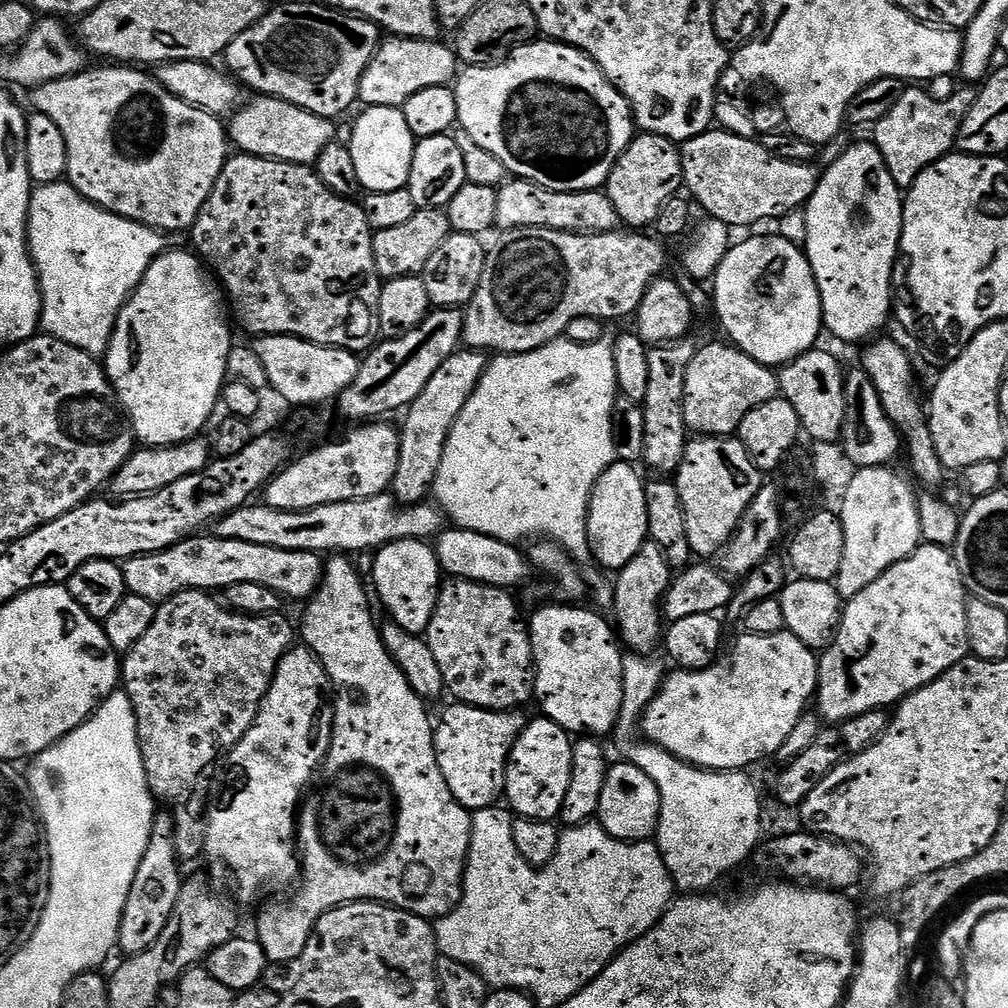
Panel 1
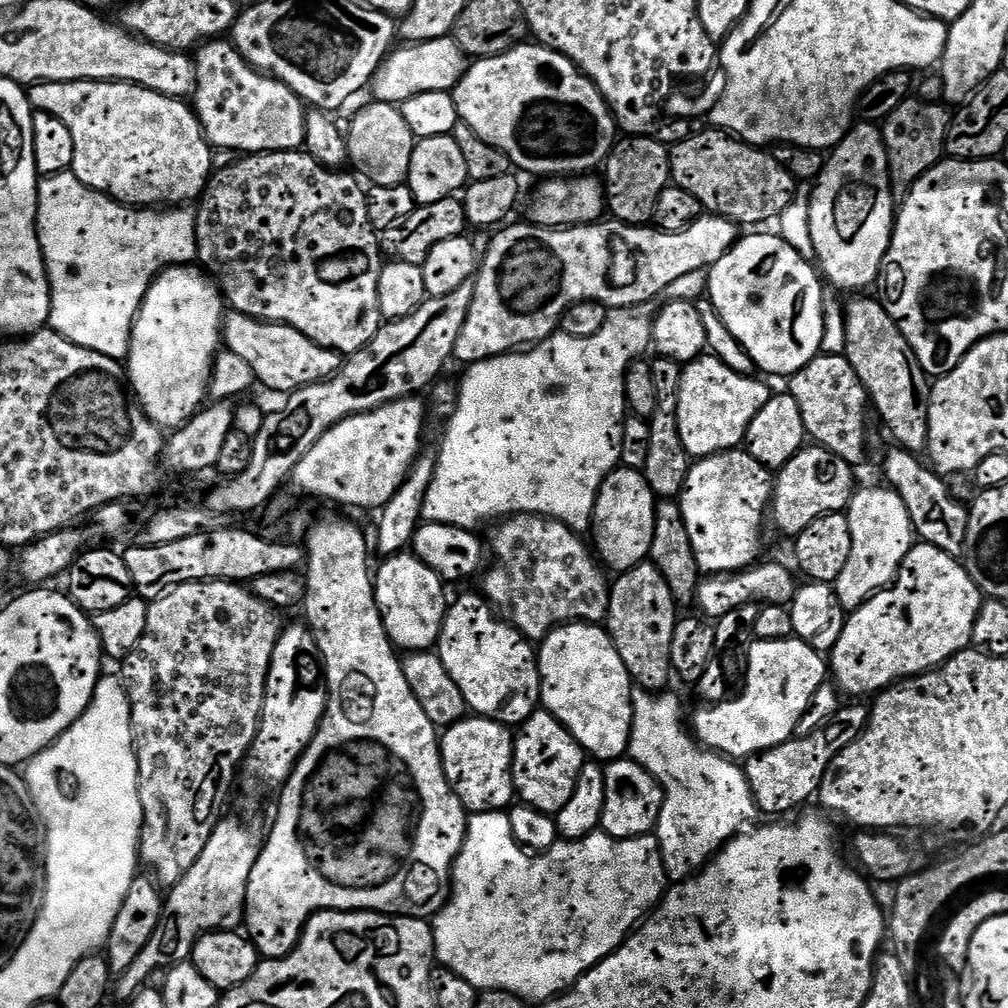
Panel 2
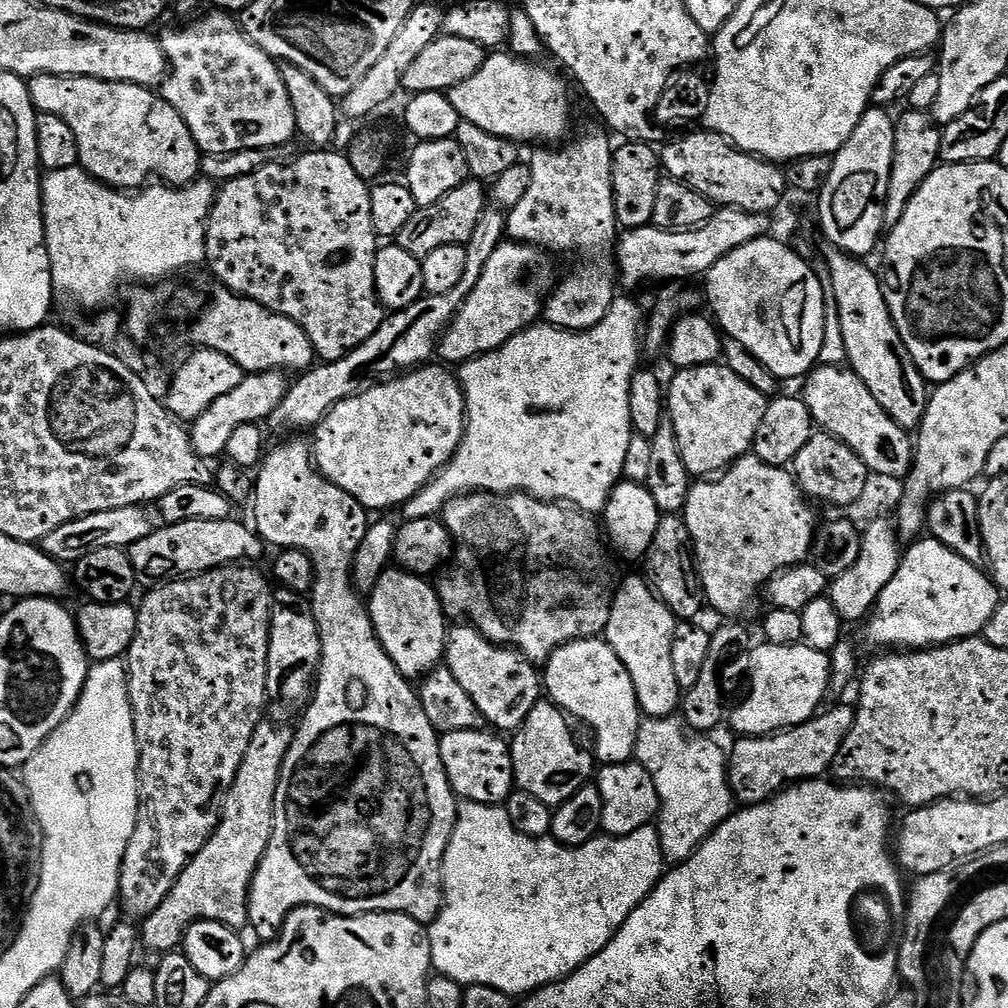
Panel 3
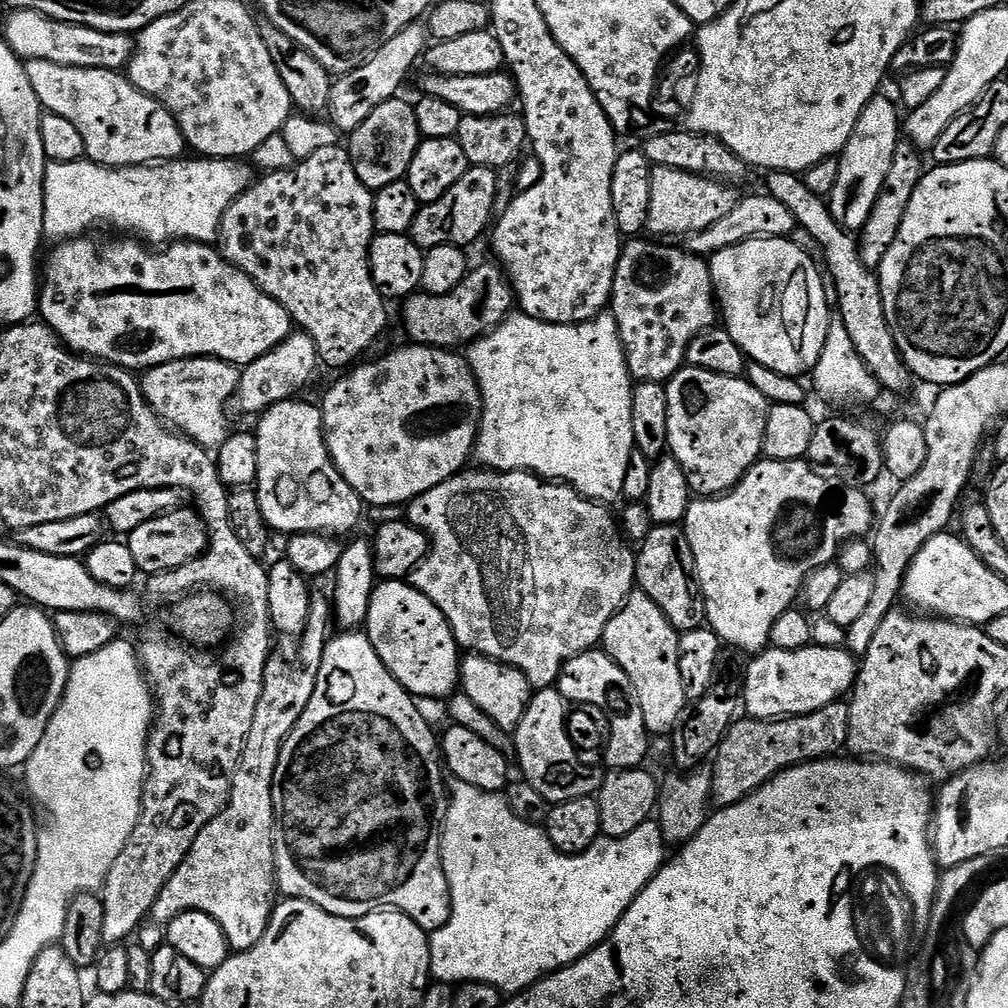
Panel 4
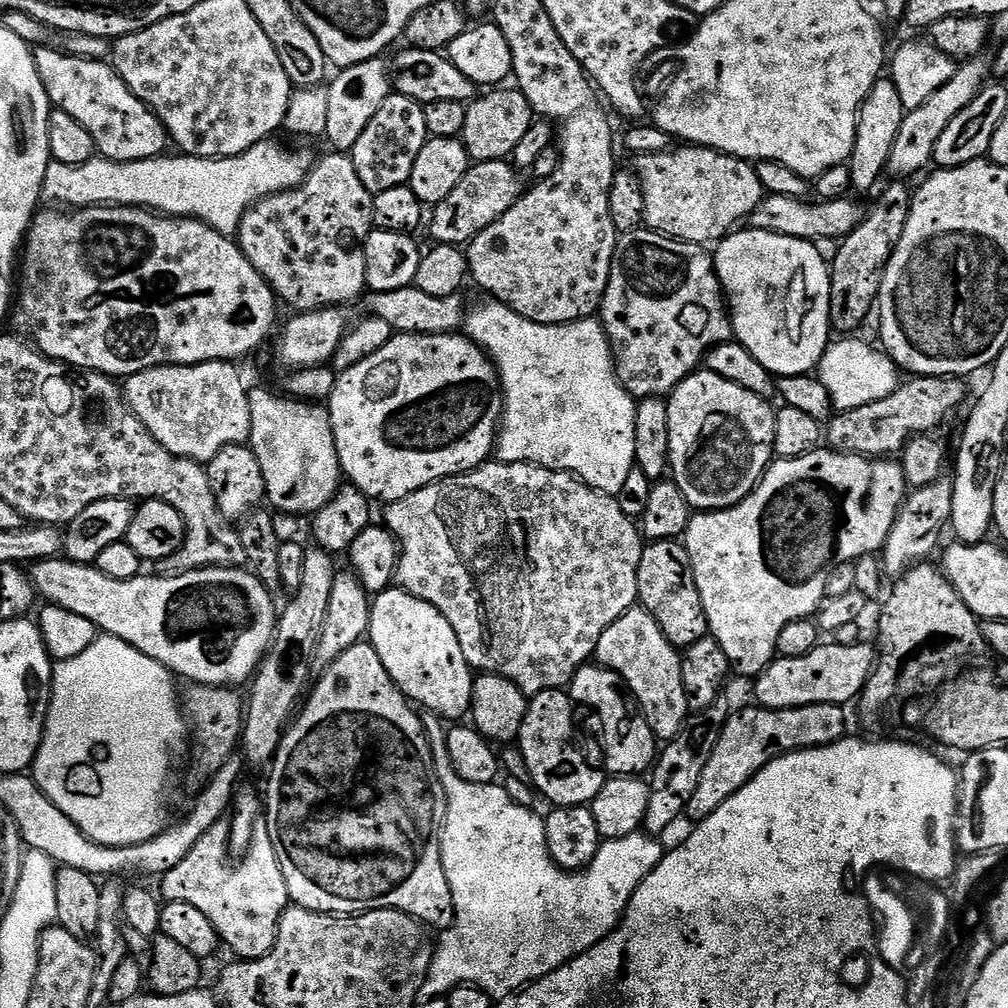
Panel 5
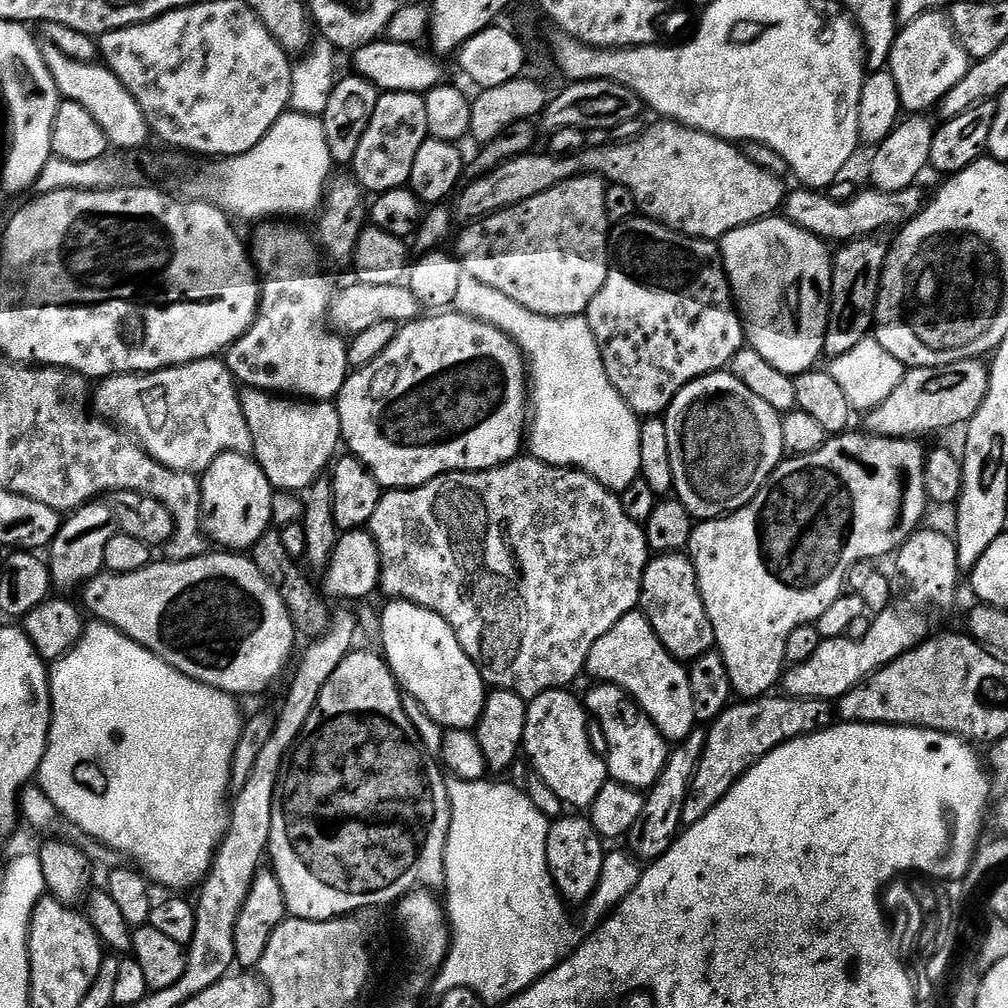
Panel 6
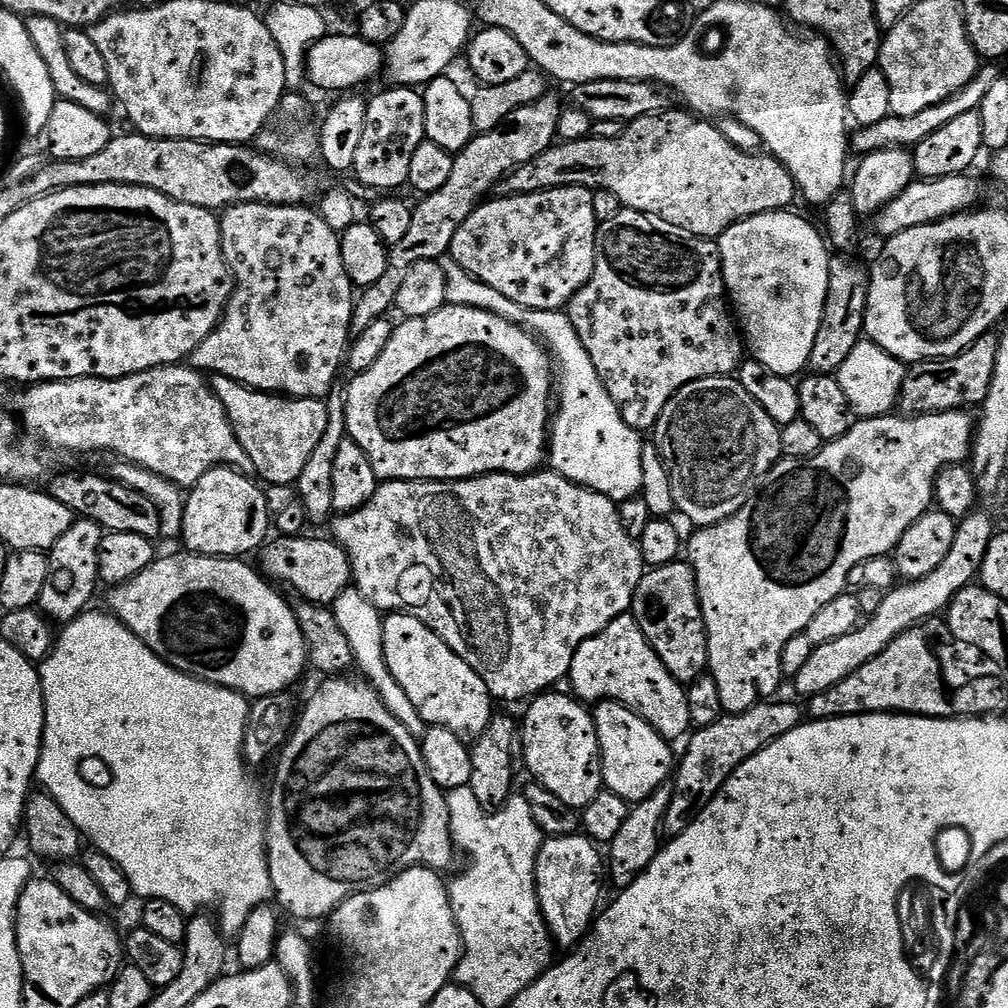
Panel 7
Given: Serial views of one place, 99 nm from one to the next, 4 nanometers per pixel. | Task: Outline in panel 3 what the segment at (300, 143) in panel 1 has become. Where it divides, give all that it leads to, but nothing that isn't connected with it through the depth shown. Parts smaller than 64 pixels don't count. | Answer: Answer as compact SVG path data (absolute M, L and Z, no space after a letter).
M211 11L159 37L168 58L168 74L159 85L159 95L182 114L205 157L290 143L297 135L296 123L280 64L244 33L243 23L233 13Z

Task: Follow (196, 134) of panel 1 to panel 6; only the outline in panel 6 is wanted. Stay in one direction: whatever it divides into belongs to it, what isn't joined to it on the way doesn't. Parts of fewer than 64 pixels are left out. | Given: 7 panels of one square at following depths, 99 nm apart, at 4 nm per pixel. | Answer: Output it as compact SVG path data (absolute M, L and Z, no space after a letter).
M41 43L40 53L61 97L82 106L82 110L86 110L86 114L90 114L90 118L102 126L113 149L140 148L147 142L150 129L142 114L142 106L134 102L130 90L126 90L126 86L122 86L122 82L118 82L116 75L108 71L107 67L74 62L74 58L66 58L66 54L62 54L62 50L53 44Z

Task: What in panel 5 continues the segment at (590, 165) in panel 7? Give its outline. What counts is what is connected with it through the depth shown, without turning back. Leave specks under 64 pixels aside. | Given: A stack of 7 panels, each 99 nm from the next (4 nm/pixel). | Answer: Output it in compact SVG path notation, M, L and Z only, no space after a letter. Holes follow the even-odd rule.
M672 146L667 152L635 157L634 163L636 177L642 182L642 194L646 194L644 224L654 232L670 236L674 240L684 240L687 244L708 246L723 240L726 234L739 225L736 224L739 220L747 221L751 217L766 195L756 169L749 161L740 160L737 156L727 156L716 148ZM508 160L473 163L462 182L431 209L433 241L467 246L479 232L486 230L486 226L498 222L498 218L502 218L502 214L524 195L526 183L519 175L523 176Z

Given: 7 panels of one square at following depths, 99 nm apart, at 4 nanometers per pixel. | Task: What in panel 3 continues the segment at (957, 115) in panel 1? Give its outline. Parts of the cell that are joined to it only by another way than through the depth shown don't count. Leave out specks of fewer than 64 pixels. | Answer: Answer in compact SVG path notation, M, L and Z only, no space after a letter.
M904 110L901 116L895 117L894 130L894 158L890 166L890 182L888 193L884 199L884 227L890 230L906 214L906 206L910 198L926 182L926 178L938 166L940 160L940 147L942 146L941 125L932 119L931 111L914 112Z

